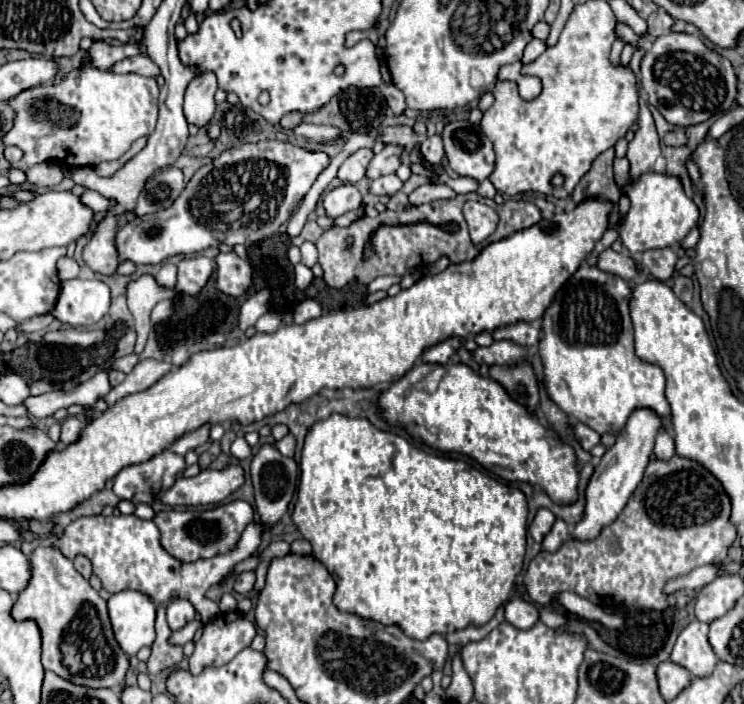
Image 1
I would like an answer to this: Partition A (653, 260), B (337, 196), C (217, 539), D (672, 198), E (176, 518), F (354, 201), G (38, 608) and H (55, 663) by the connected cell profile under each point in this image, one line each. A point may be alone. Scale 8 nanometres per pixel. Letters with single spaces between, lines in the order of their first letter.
A
B F
C E
D
G H

